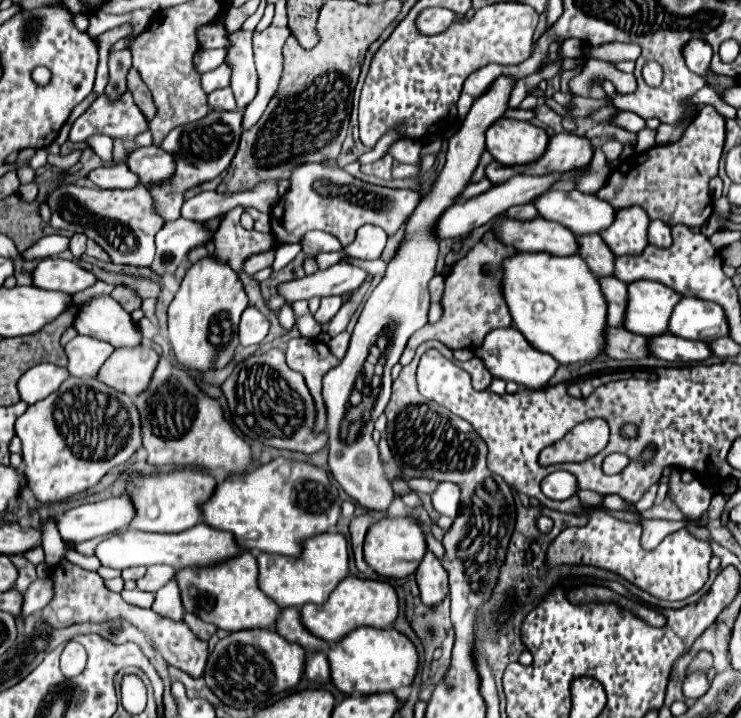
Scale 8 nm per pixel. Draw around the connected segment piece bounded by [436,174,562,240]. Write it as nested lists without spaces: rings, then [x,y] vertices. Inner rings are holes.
[[[520,174],[520,176],[512,176],[508,182],[500,184],[500,186],[492,186],[488,192],[474,196],[470,200],[464,200],[458,204],[448,206],[442,216],[436,220],[436,236],[438,240],[446,240],[446,238],[464,238],[466,234],[470,234],[474,228],[484,226],[486,222],[490,222],[492,218],[504,214],[510,206],[516,204],[528,204],[532,200],[536,200],[538,196],[542,196],[544,192],[550,190],[552,184],[556,184],[562,178],[562,174],[556,176],[528,176],[528,174]]]

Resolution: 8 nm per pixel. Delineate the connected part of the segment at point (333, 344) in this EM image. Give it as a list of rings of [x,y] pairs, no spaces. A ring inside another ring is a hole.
[[[342,332],[342,334],[338,334],[336,338],[332,338],[328,342],[328,348],[342,360],[344,354],[346,354],[346,350],[348,350],[348,342],[350,342],[350,334],[348,332]]]

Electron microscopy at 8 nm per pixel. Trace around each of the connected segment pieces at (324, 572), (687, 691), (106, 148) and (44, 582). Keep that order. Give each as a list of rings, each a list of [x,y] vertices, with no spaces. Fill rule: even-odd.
[[[326,532],[304,540],[300,556],[282,554],[258,554],[258,586],[280,608],[304,606],[308,602],[324,604],[336,584],[348,574],[348,548],[346,536],[340,532]]]
[[[704,670],[686,674],[686,678],[682,682],[682,694],[688,700],[698,700],[700,696],[704,696],[704,692],[708,692],[708,688],[710,688],[710,682],[708,682],[708,676]]]
[[[96,134],[90,136],[90,140],[86,142],[102,160],[112,160],[112,138],[104,136],[104,134]]]
[[[38,578],[30,584],[30,588],[24,594],[24,608],[22,616],[30,616],[34,612],[40,612],[54,596],[54,584],[52,578]]]

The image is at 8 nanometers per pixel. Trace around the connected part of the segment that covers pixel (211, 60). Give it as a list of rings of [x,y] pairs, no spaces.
[[[200,48],[198,54],[194,56],[194,64],[196,64],[196,70],[198,72],[208,72],[208,70],[214,70],[216,66],[220,66],[224,62],[224,56],[226,56],[226,50],[204,50]]]

